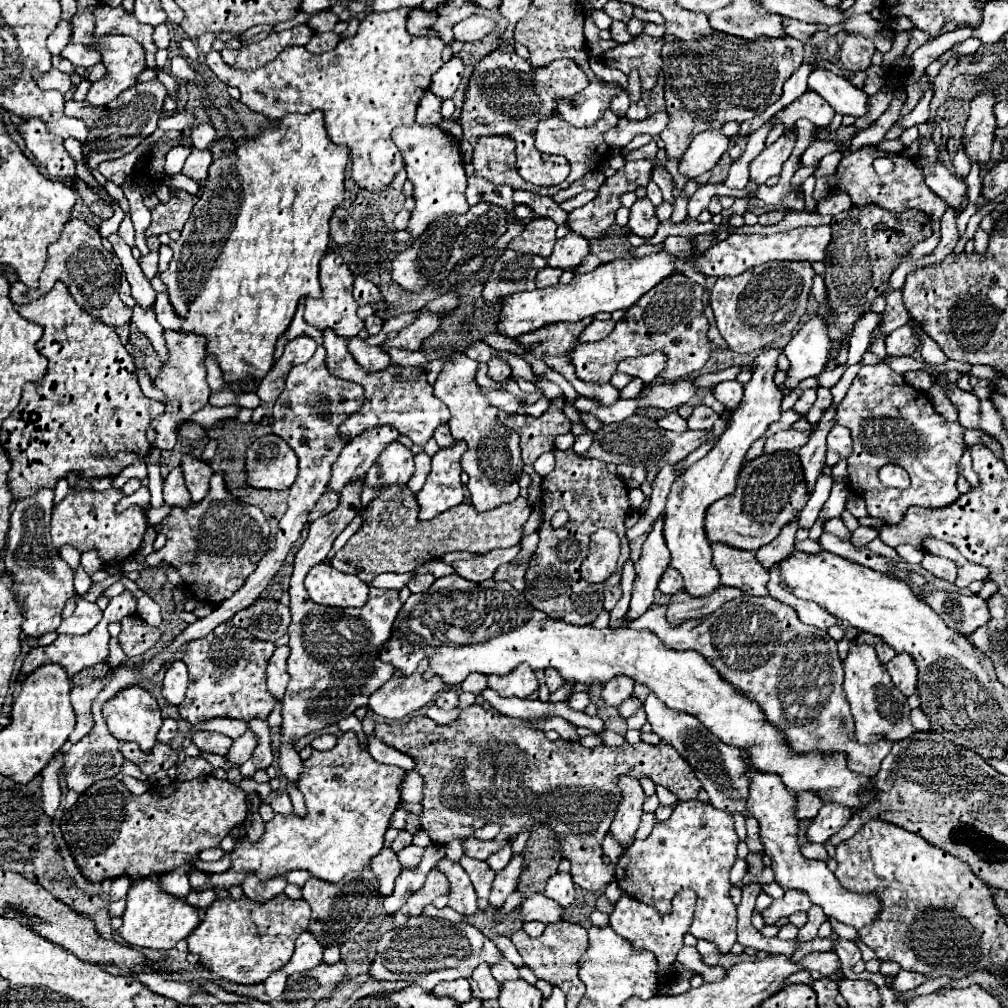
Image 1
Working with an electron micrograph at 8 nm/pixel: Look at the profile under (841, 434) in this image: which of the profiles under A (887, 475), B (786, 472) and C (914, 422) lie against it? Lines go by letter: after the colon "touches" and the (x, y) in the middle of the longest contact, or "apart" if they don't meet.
A: apart
B: apart
C: touches (844, 426)

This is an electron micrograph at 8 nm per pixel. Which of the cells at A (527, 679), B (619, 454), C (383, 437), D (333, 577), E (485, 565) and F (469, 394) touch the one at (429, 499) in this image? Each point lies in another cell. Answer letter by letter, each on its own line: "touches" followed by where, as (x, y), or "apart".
A: apart
B: apart
C: apart
D: apart
E: apart
F: touches (463, 452)

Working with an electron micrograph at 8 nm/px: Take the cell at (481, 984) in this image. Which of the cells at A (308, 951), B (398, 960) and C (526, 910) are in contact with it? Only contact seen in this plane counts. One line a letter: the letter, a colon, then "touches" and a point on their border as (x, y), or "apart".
A: apart
B: touches (478, 966)
C: apart

